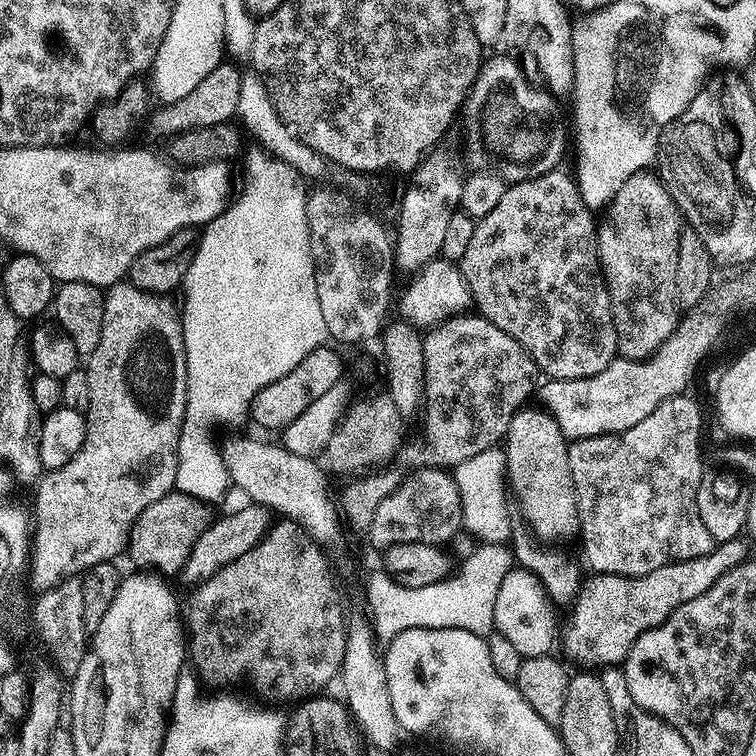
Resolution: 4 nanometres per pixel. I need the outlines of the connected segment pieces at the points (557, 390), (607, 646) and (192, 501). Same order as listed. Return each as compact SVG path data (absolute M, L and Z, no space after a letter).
M690 310L679 317L676 330L670 334L670 338L666 338L666 342L662 342L660 348L651 353L650 358L617 358L610 362L610 366L606 366L606 370L590 378L545 379L538 396L544 399L543 407L558 422L564 437L574 441L625 432L630 430L630 426L638 426L646 414L654 414L663 400L680 396L687 389L684 387L691 382L696 367L709 355L702 342L702 330L695 326L686 328L688 322L694 326L694 320L690 320Z
M743 539L719 541L710 550L710 554L702 554L702 558L690 558L689 560L679 560L666 566L658 566L658 570L650 570L650 574L641 576L615 576L614 574L592 574L579 585L578 591L571 601L572 621L568 624L568 637L564 644L568 647L568 652L576 660L581 660L581 665L592 666L588 664L616 664L619 665L628 656L628 652L634 646L634 642L646 630L654 630L678 606L686 606L686 602L706 594L722 574L734 570L740 564L744 563L746 553L744 553Z
M171 491L146 508L139 518L132 524L131 534L128 537L127 556L130 556L134 567L144 570L155 570L161 577L175 577L184 568L184 563L190 558L190 550L194 550L194 542L207 530L214 519L209 505L203 500L194 498L189 492Z

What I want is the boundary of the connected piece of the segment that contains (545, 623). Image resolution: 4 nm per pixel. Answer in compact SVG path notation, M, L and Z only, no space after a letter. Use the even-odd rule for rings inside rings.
M516 566L511 572L506 574L502 584L498 589L497 598L494 601L493 622L495 631L502 634L502 638L507 638L518 650L520 656L546 656L553 651L552 643L556 640L556 618L552 614L553 605L549 603L550 592L544 587L544 581L539 580L532 572L525 568Z

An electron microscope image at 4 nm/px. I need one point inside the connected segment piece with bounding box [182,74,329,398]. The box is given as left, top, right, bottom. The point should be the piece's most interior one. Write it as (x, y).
(251, 313)

